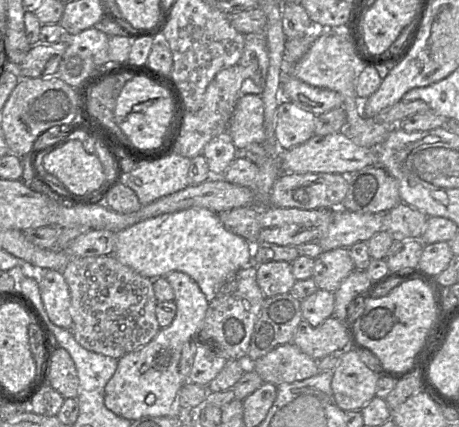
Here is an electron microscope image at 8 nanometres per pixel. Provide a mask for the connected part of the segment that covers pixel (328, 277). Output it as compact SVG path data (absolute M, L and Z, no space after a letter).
M348 248L324 251L315 258L312 279L317 287L335 293L342 282L356 270Z

